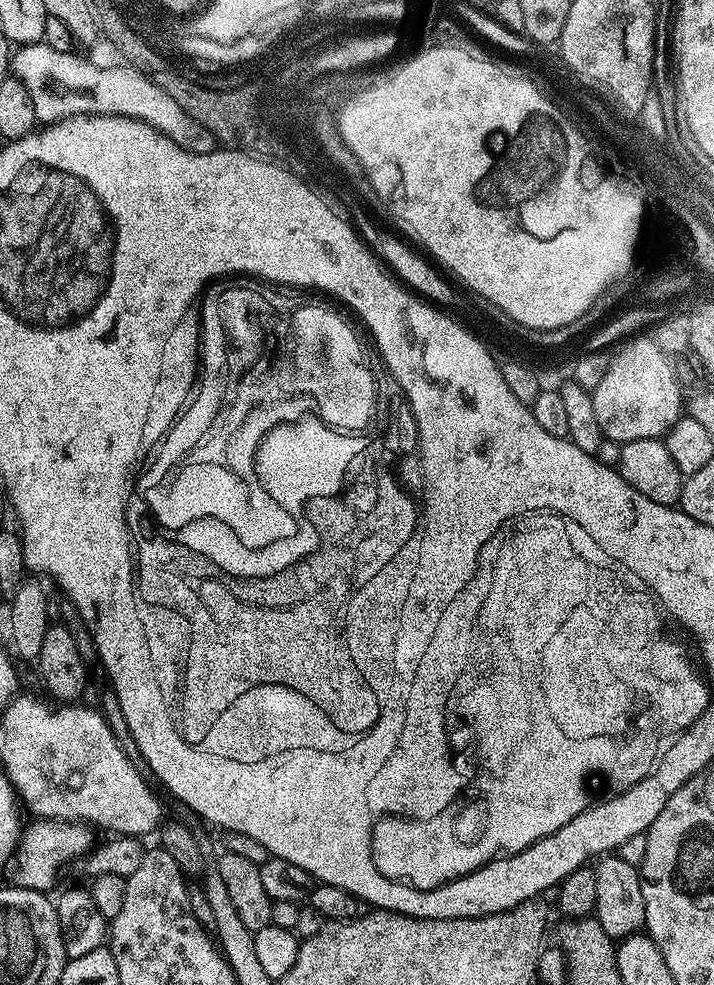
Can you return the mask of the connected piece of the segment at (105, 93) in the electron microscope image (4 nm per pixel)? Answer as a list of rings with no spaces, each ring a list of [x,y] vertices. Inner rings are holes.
[[[41,42],[39,44],[25,44],[19,49],[20,52],[11,57],[10,68],[13,73],[30,90],[30,102],[34,102],[34,114],[41,125],[52,124],[57,120],[64,120],[67,116],[130,116],[135,120],[141,120],[149,124],[154,130],[166,134],[170,142],[174,142],[182,150],[194,154],[206,154],[217,151],[218,141],[198,118],[190,118],[182,107],[178,106],[174,99],[170,98],[160,82],[157,82],[149,73],[140,72],[137,68],[121,66],[119,63],[112,64],[109,68],[103,68],[92,60],[83,60],[76,56],[75,51],[62,53],[54,50],[53,46]]]

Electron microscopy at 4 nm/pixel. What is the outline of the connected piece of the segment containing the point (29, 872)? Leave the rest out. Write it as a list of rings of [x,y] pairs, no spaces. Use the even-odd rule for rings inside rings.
[[[36,818],[33,824],[23,829],[20,846],[14,857],[16,868],[15,887],[29,888],[35,892],[51,893],[51,888],[56,884],[56,875],[67,864],[75,860],[83,861],[93,851],[93,829],[79,820],[46,820]]]

